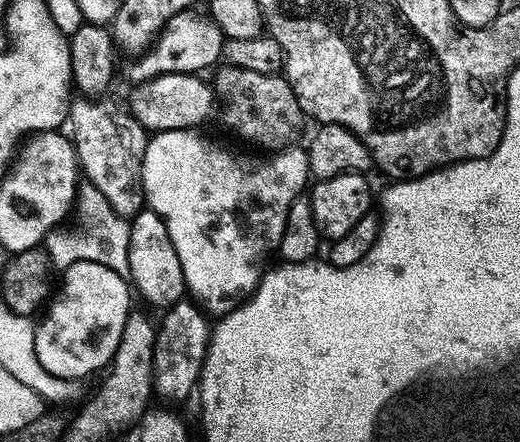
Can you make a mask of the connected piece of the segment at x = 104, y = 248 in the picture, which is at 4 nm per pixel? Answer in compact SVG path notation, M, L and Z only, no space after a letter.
M86 181L86 190L76 192L72 208L80 208L84 216L68 216L62 220L46 235L45 249L48 251L50 261L55 267L65 268L77 262L95 262L104 264L104 268L112 268L116 276L129 279L128 244L130 243L131 223L112 212L112 208L100 191L91 182Z

